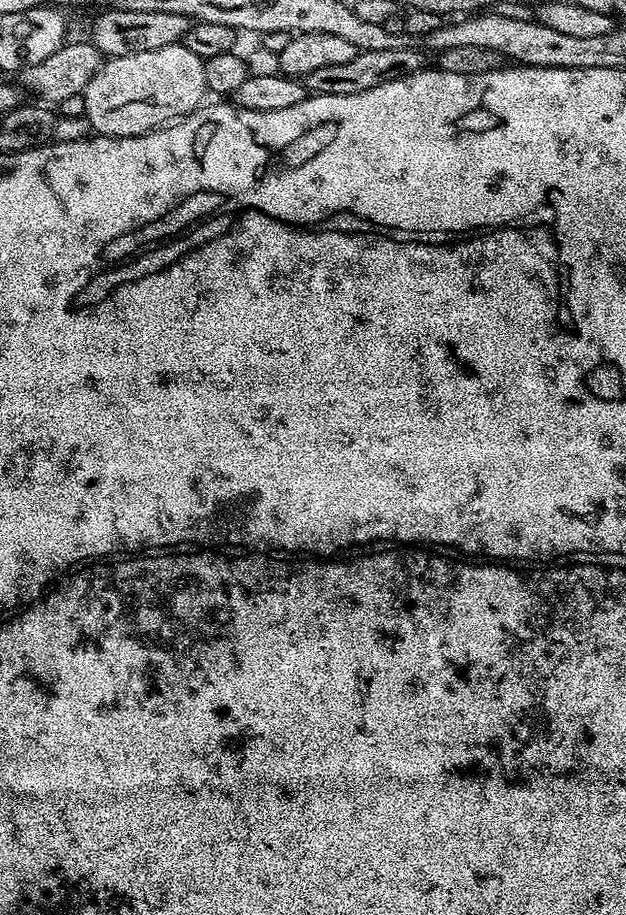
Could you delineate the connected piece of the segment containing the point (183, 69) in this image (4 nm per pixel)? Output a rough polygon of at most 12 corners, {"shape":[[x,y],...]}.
{"shape":[[181,42],[105,59],[84,91],[101,136],[141,136],[205,103]]}

